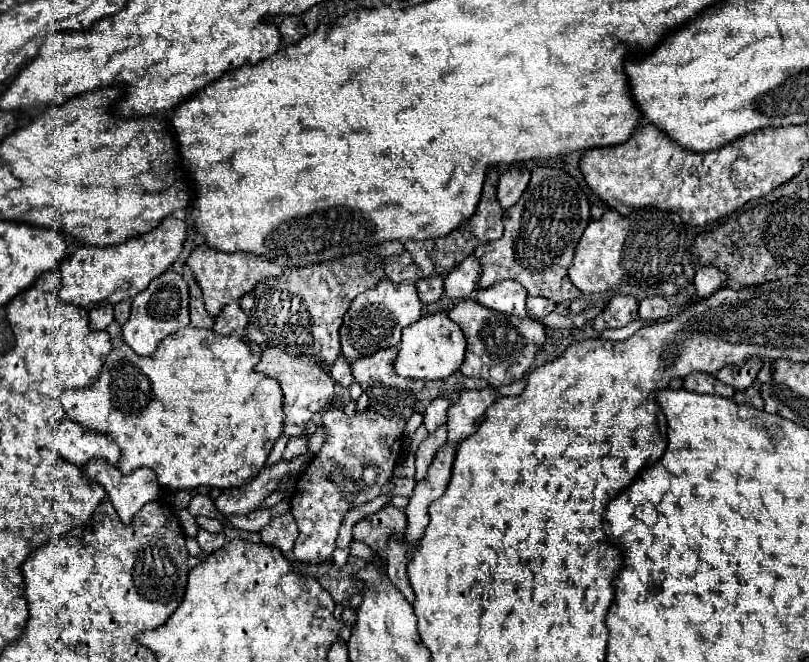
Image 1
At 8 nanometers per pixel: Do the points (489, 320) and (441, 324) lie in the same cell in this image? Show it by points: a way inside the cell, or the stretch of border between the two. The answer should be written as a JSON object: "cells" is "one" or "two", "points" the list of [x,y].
{"cells":"two","points":[[445,312],[454,323],[460,326],[460,329],[462,329],[466,336],[465,359],[459,370]]}

